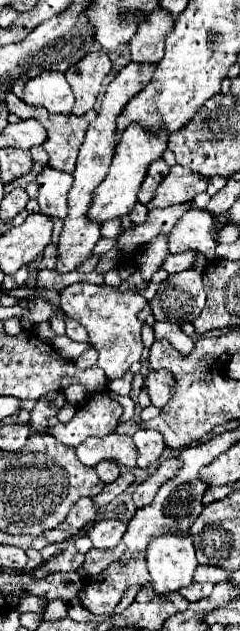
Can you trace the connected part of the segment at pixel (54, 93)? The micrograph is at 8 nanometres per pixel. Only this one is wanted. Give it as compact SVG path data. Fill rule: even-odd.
M45 71L25 85L23 101L45 107L51 113L71 113L75 95L61 71Z

